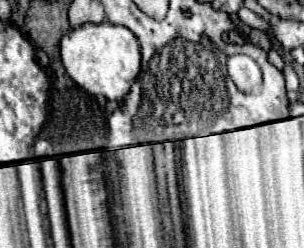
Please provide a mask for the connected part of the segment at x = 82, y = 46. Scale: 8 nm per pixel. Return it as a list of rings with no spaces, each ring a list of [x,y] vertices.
[[[108,20],[100,24],[82,24],[64,34],[60,40],[60,54],[68,76],[80,88],[90,94],[104,94],[108,100],[122,100],[128,94],[142,60],[138,38],[126,26],[116,26]]]

